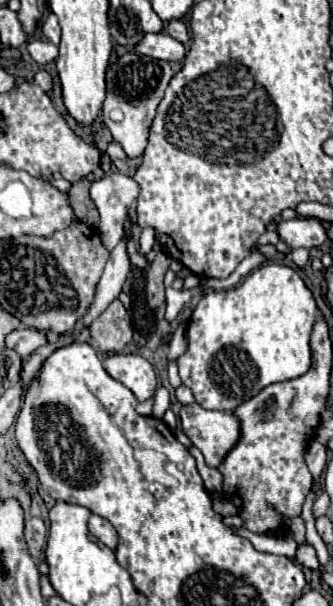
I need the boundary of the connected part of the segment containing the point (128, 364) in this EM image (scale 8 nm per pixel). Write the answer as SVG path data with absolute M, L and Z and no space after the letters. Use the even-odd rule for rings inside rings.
M116 353L116 355L106 355L102 361L108 375L126 385L140 403L154 397L158 381L154 367L144 357Z

